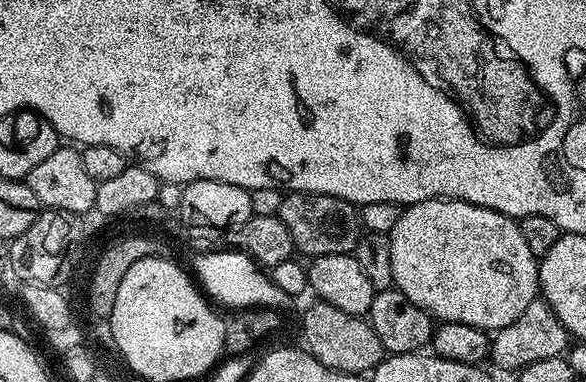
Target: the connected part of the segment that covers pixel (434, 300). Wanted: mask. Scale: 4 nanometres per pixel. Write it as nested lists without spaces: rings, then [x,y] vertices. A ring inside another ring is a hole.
[[[422,201],[408,205],[400,212],[397,227],[393,227],[389,236],[394,288],[440,322],[469,323],[469,327],[498,331],[509,327],[529,303],[537,300],[539,261],[525,244],[516,218],[477,207],[469,201]]]

